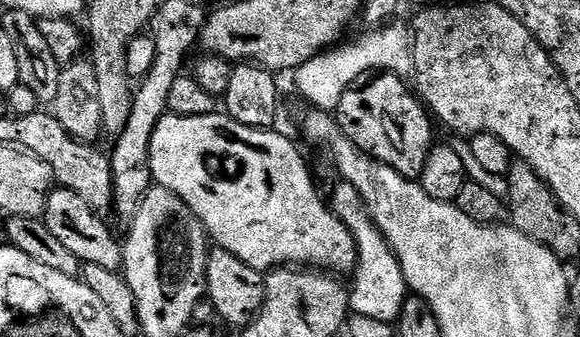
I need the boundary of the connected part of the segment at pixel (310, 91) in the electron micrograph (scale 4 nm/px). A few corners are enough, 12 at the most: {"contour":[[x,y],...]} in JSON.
{"contour":[[392,21],[297,67],[315,110],[373,73],[409,76],[411,28]]}

